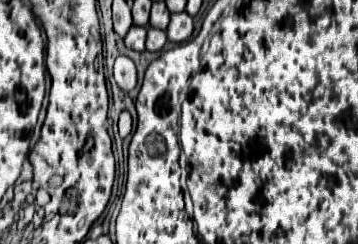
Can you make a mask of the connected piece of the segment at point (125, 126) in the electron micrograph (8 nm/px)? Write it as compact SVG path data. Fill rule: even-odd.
M123 111L121 112L119 116L119 121L118 121L118 131L120 136L124 139L126 138L129 134L131 134L132 131L132 118L129 112Z

